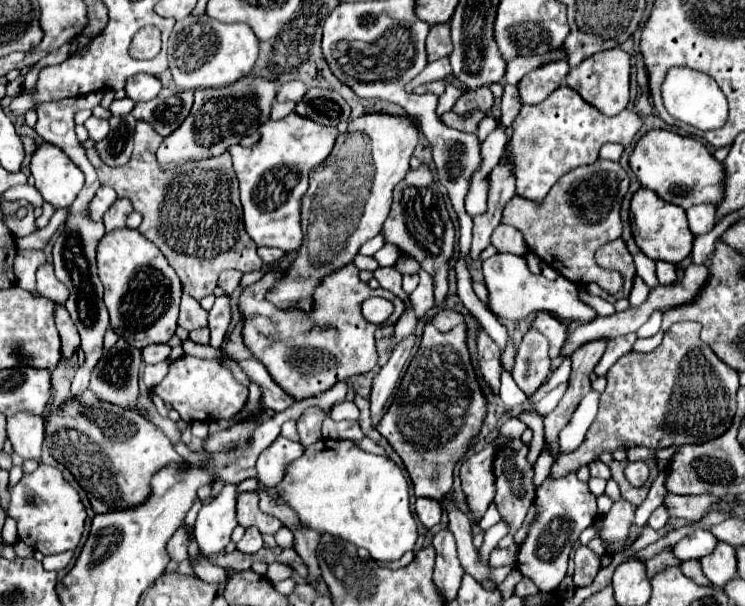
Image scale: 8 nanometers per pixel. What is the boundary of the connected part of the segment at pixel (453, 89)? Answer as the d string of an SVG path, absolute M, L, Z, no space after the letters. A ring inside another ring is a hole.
M448 85L446 91L440 95L440 101L438 101L438 115L446 113L446 111L452 111L454 103L458 101L458 97L462 97L462 91L464 91L464 89L460 89L460 87L456 87L456 85Z

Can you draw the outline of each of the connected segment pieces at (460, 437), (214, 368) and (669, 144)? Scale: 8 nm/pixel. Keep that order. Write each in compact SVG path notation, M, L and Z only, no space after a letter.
M426 323L422 343L398 385L394 401L376 425L402 457L416 497L440 501L452 489L454 465L466 455L486 417L486 397L470 361L466 331L464 323L448 333L440 333L432 323Z
M180 357L170 363L170 371L166 379L152 389L156 395L160 395L166 403L170 403L186 423L194 421L216 421L216 419L232 419L236 417L246 401L248 401L248 389L242 387L228 369L224 369L218 361L208 359L196 359L196 357Z
M654 129L646 133L630 155L630 167L640 179L642 187L656 191L664 201L690 209L692 205L712 203L716 205L724 197L724 165L718 161L708 147L692 137L682 137L672 131Z

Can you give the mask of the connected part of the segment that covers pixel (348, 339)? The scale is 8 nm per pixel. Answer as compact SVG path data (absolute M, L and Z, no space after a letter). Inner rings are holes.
M354 263L344 265L342 269L326 275L312 293L310 311L296 309L278 309L270 301L266 301L266 293L270 287L284 277L284 271L266 273L260 281L246 287L238 301L238 311L242 313L242 339L244 345L252 351L262 365L266 365L270 377L286 393L290 393L296 401L316 397L328 391L338 381L350 379L354 375L362 375L372 371L378 365L376 353L376 329L380 325L368 323L362 317L360 303L366 297L384 297L394 303L394 313L384 325L396 325L400 315L404 313L404 301L392 295L386 289L370 289L368 283L362 283L358 277L358 267Z

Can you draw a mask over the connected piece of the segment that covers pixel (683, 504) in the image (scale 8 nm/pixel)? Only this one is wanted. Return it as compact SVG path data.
M668 493L664 505L668 507L672 517L686 519L686 521L700 521L710 511L710 505L718 505L718 501L722 499L710 497L708 493L694 495L694 497L678 497L678 495Z

